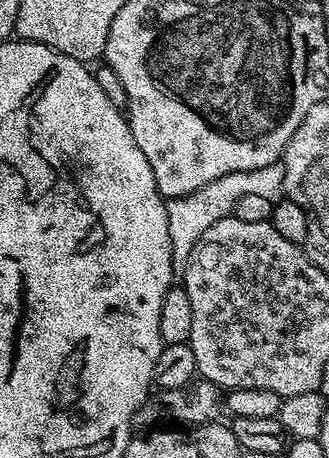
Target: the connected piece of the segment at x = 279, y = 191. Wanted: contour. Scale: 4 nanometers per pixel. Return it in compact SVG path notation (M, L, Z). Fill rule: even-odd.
M277 162L270 166L262 166L262 170L246 170L241 173L226 174L198 190L194 190L188 196L173 196L167 201L168 225L170 226L170 250L172 251L172 278L180 282L184 279L186 262L190 258L190 250L198 242L198 238L214 222L232 215L234 202L246 194L258 194L262 198L270 198L273 202L285 199L284 183L286 182L286 170L283 163ZM264 179L264 184L256 184ZM245 180L248 184L240 184Z

